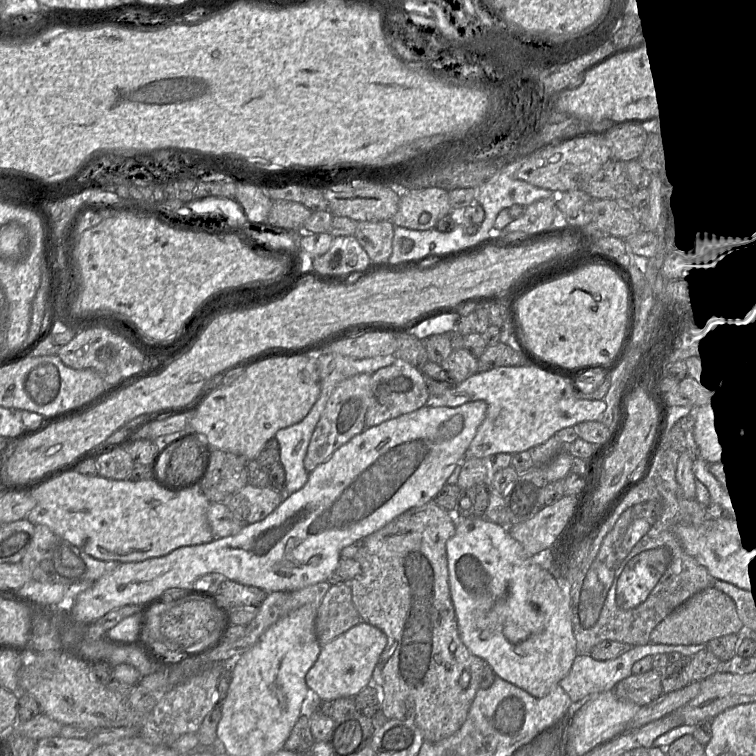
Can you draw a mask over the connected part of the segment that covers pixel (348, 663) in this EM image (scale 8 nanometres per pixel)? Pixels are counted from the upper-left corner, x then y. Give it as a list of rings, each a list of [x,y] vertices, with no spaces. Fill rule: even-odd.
[[[361,622],[334,640],[321,646],[319,656],[307,672],[308,688],[324,701],[353,698],[372,680],[373,670],[387,645],[387,636],[380,629]]]

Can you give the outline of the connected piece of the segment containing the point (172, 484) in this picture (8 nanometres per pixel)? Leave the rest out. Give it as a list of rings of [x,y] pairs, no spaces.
[[[189,433],[162,449],[157,474],[169,489],[194,486],[204,475],[208,459],[209,444],[205,437]]]

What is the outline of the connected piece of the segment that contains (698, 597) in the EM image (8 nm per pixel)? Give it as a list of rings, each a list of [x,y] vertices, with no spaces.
[[[714,586],[706,588],[676,608],[651,632],[650,643],[664,645],[707,644],[710,640],[729,634],[740,634],[743,623],[735,602]]]

